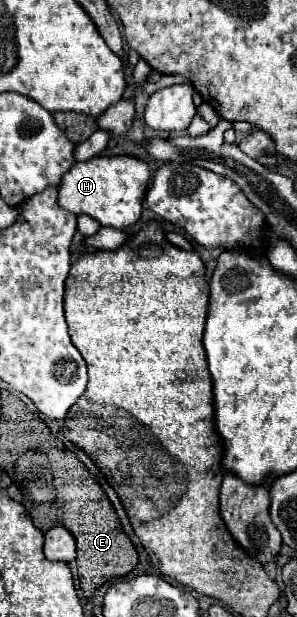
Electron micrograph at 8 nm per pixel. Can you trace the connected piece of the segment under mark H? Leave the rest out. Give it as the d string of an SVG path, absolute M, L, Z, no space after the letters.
M98 155L90 161L76 163L58 185L58 205L74 215L90 215L104 227L126 229L142 215L142 199L148 187L148 165L134 157Z

